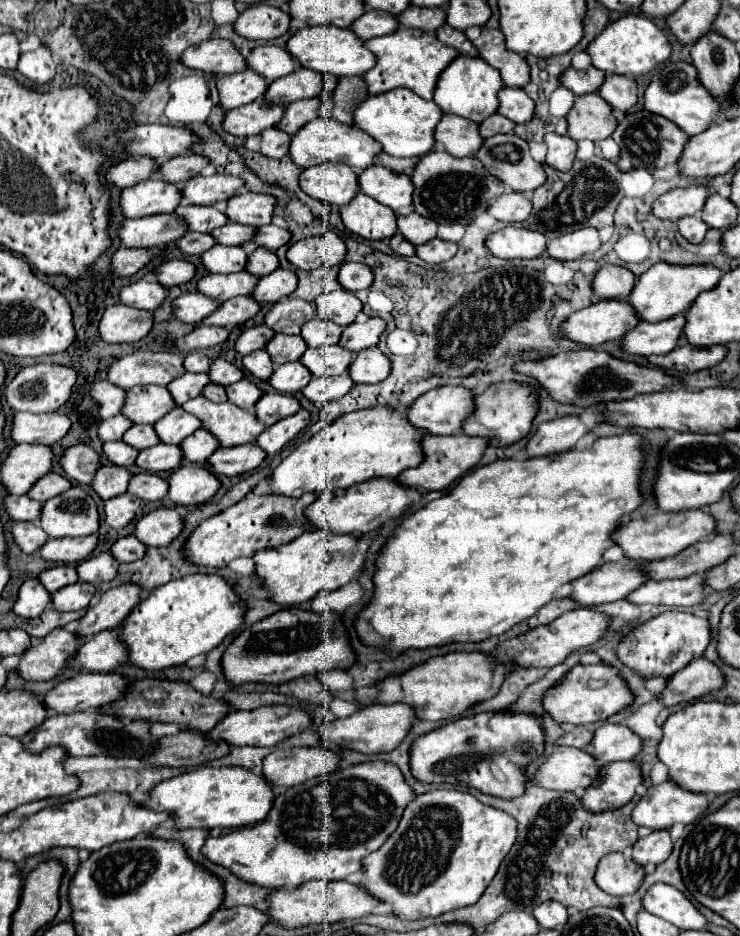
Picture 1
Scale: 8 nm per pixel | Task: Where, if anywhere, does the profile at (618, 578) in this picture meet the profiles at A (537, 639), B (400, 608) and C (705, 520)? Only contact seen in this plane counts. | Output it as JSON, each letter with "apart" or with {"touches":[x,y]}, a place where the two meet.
{"A":{"touches":[588,607]},"B":{"touches":[587,572]},"C":{"touches":[637,558]}}

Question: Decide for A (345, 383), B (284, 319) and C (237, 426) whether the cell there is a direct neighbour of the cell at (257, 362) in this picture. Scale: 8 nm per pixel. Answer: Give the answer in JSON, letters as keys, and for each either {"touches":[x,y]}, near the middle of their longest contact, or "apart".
{"A":"apart","B":"apart","C":"apart"}

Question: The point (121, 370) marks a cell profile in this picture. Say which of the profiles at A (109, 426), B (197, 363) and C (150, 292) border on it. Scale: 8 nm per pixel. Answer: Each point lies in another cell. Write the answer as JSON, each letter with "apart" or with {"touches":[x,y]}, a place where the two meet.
{"A":"apart","B":{"touches":[183,362]},"C":"apart"}

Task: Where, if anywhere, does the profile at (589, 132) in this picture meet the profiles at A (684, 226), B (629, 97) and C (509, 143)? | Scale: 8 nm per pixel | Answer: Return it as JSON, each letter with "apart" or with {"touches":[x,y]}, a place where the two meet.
{"A":"apart","B":{"touches":[605,100]},"C":"apart"}

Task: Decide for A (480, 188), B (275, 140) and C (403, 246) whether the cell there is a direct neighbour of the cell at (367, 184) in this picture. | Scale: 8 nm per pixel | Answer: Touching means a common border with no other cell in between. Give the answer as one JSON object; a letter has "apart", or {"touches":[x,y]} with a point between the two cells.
{"A":{"touches":[413,190]},"B":"apart","C":"apart"}

